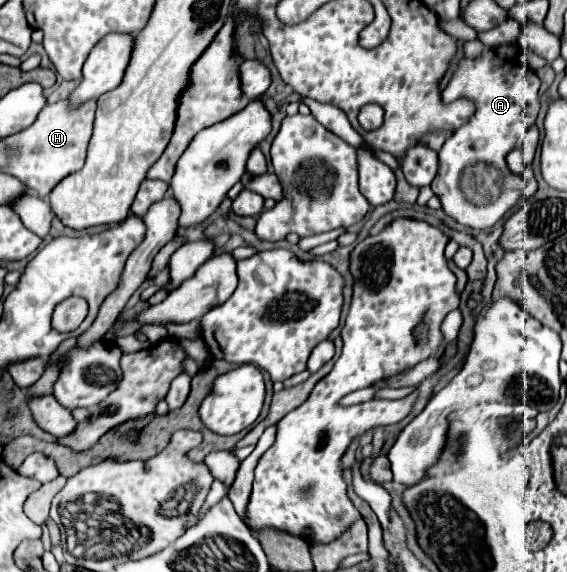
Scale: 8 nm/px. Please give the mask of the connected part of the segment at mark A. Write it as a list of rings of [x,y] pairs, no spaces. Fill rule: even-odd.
[[[518,44],[490,48],[482,58],[476,58],[476,60],[464,58],[458,64],[458,70],[454,72],[446,90],[442,92],[442,102],[450,104],[458,98],[474,98],[478,110],[470,118],[470,122],[464,124],[460,130],[456,130],[448,138],[448,142],[442,146],[442,150],[438,152],[440,166],[438,166],[438,174],[432,182],[432,190],[440,198],[442,210],[450,218],[454,218],[458,224],[474,228],[474,230],[492,228],[512,206],[518,204],[518,200],[532,194],[532,190],[526,192],[530,182],[524,176],[510,172],[506,156],[524,140],[528,126],[536,122],[536,116],[540,110],[538,88],[540,88],[540,80],[538,80],[536,72],[530,68],[524,70],[524,64],[520,62]],[[510,48],[512,48],[512,56],[508,56]],[[480,160],[498,166],[502,170],[506,182],[502,186],[502,194],[492,204],[478,208],[462,196],[462,192],[458,188],[458,178],[466,166],[480,162]]]

